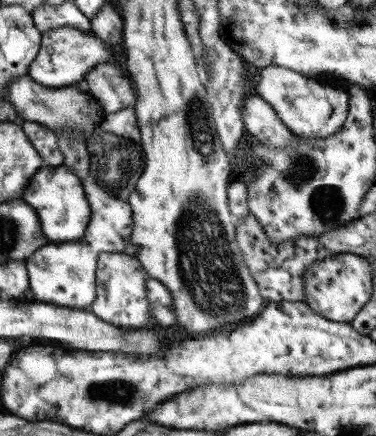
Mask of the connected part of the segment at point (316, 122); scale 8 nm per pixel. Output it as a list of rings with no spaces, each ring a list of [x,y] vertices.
[[[272,64],[258,69],[256,94],[265,100],[293,135],[322,140],[340,130],[347,117],[347,91],[324,86],[311,77]]]

